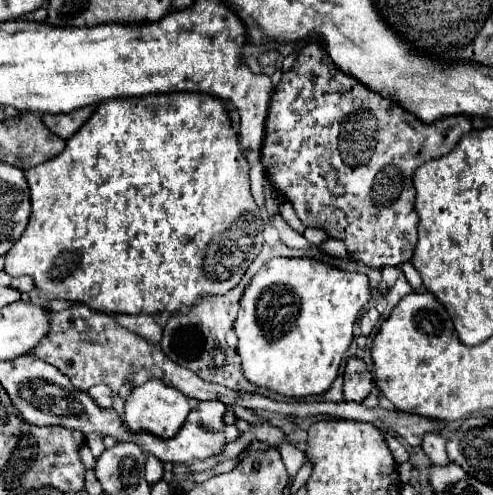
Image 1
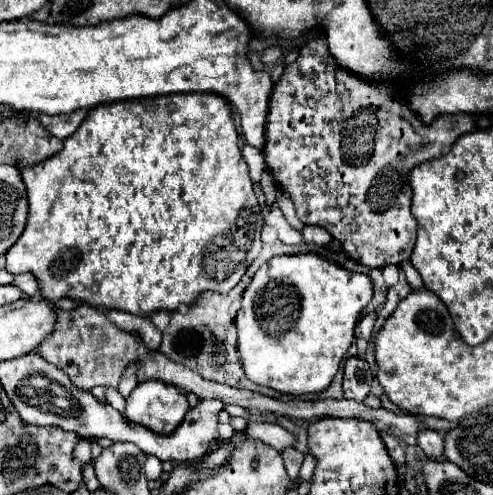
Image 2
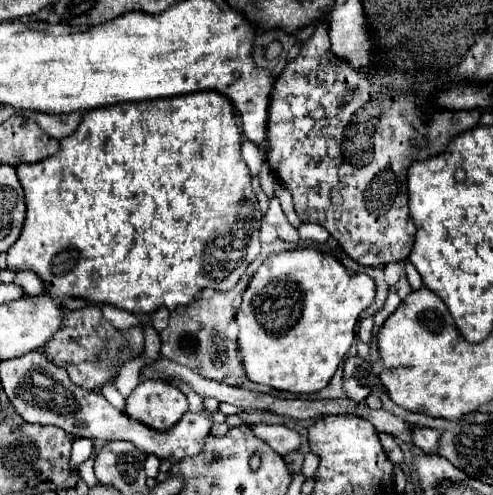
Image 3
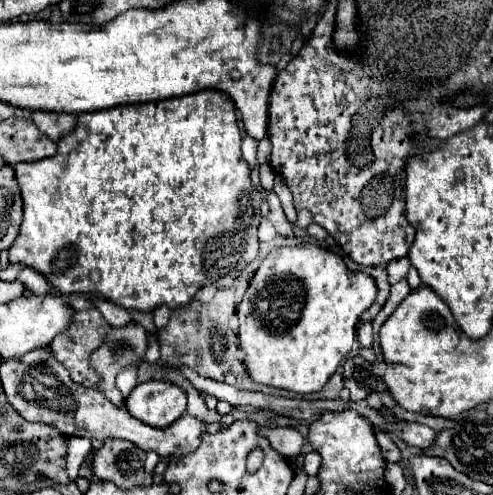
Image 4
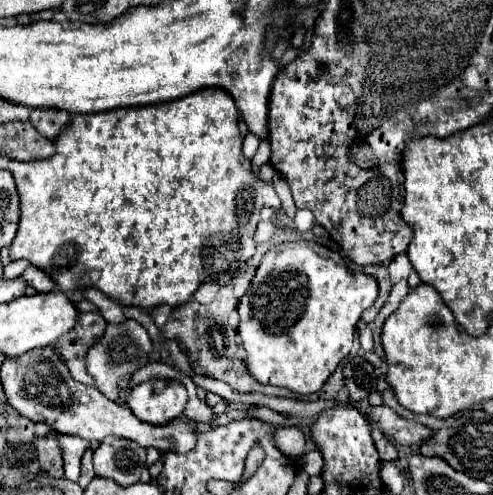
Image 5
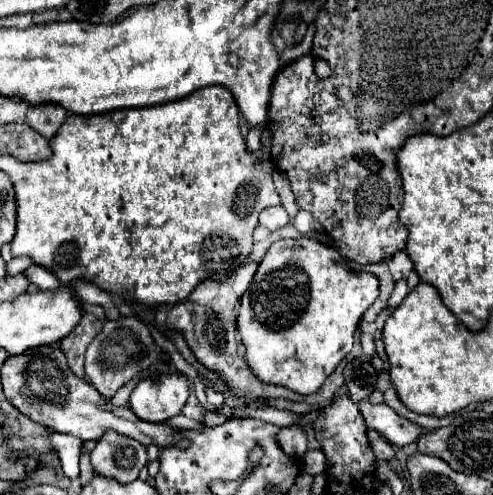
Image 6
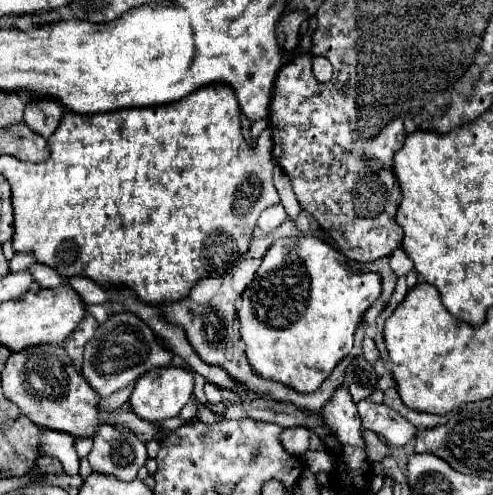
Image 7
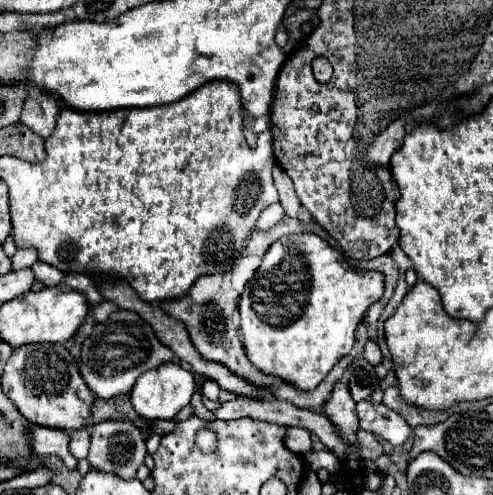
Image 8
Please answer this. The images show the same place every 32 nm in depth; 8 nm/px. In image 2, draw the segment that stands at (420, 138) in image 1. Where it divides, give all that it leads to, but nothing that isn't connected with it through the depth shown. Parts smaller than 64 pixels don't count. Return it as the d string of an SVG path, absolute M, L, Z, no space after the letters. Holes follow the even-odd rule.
M318 32L316 38L308 40L302 48L300 48L300 54L298 58L284 68L284 74L282 78L278 80L278 84L274 86L274 92L272 92L272 98L270 98L270 110L268 110L268 124L266 124L266 144L264 144L264 162L266 162L266 168L268 172L274 176L276 184L286 190L286 194L290 194L292 202L294 202L294 208L296 208L296 214L298 218L308 224L308 226L322 226L324 230L330 232L332 238L340 240L344 244L344 250L346 254L364 264L364 266L370 266L370 268L384 268L388 264L402 264L402 262L408 262L410 260L410 254L414 250L414 244L416 244L416 218L412 216L410 212L410 204L412 204L412 188L410 188L410 172L420 166L422 162L426 160L434 160L434 158L440 158L444 154L450 152L452 144L466 132L470 132L474 128L474 120L470 114L448 114L448 116L438 116L432 124L424 124L420 120L420 116L396 94L396 90L388 88L388 86L370 86L366 80L358 78L356 74L340 68L330 52L328 52L328 44L326 44L326 38L322 32Z

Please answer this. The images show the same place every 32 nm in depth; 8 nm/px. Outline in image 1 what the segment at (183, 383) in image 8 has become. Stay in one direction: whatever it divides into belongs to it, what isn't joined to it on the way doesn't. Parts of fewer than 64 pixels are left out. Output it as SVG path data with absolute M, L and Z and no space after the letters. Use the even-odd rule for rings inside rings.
M152 378L142 384L140 388L134 388L130 396L124 402L124 424L130 432L150 432L158 438L174 438L182 424L186 422L186 416L190 414L192 406L190 400L182 394L176 392L176 388L164 384L158 378Z

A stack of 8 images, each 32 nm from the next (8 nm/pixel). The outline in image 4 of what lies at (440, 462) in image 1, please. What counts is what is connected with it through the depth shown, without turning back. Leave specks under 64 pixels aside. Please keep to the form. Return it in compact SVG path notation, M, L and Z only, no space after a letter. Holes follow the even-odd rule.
M406 422L408 428L404 428L404 444L408 446L416 446L420 450L426 450L430 446L434 446L434 440L438 436L436 430L416 424L416 422Z

